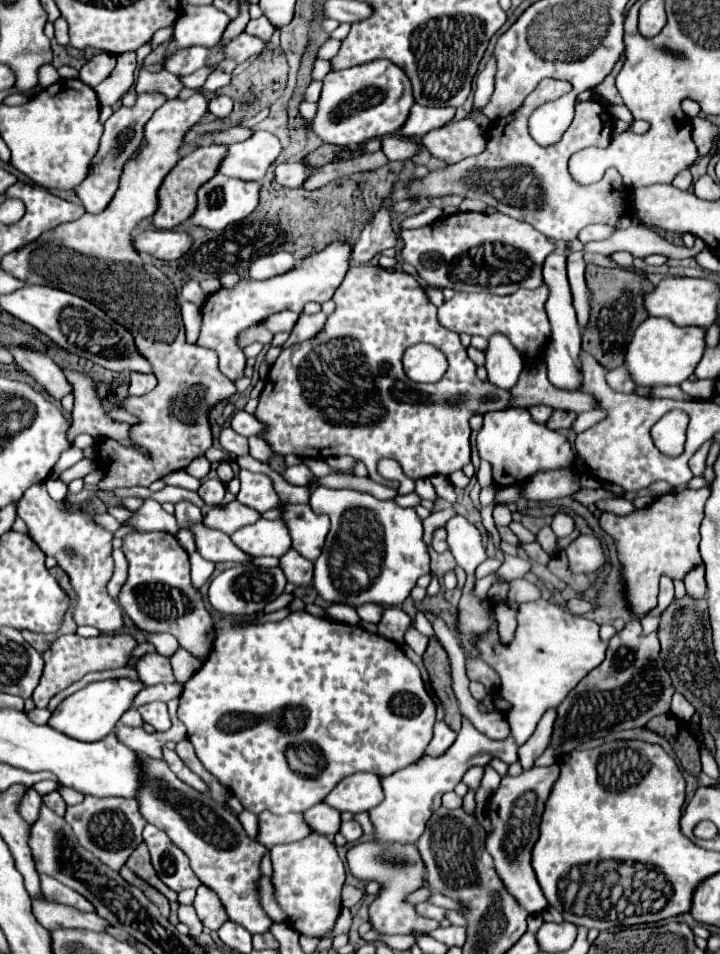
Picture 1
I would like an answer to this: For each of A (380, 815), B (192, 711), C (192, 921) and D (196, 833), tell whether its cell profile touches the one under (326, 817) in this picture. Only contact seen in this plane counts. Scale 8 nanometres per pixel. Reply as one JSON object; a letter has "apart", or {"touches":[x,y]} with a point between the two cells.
{"A":"apart","B":{"touches":[312,806]},"C":"apart","D":"apart"}

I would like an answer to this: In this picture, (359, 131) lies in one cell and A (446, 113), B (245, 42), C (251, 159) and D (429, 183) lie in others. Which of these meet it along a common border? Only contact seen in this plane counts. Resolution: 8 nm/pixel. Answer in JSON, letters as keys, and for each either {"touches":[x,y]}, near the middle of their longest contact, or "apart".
{"A":{"touches":[406,119]},"B":"apart","C":"apart","D":"apart"}

